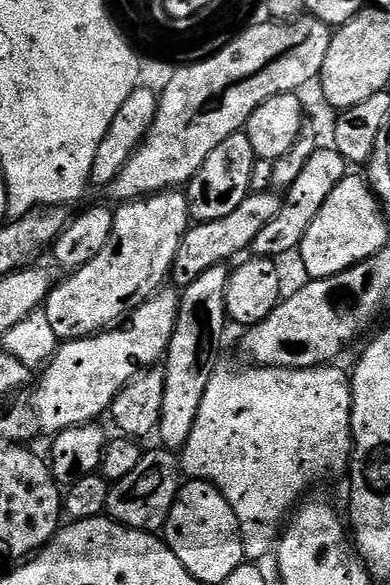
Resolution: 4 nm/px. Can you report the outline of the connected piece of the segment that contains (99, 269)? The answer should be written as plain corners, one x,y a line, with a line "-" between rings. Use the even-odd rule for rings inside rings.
169,189
121,202
112,216
110,241
106,241
102,253
98,253
98,257
94,257
86,265
75,268
69,274
72,275
69,279
64,279
61,283
59,280
42,304
46,321
50,321
50,329
54,329
57,340
85,339
88,335
98,335
101,331
119,324
129,314
130,309
135,308
149,292
159,292
162,287
160,282
169,278
178,245
182,245
182,237
188,232
189,226
188,196
183,190

